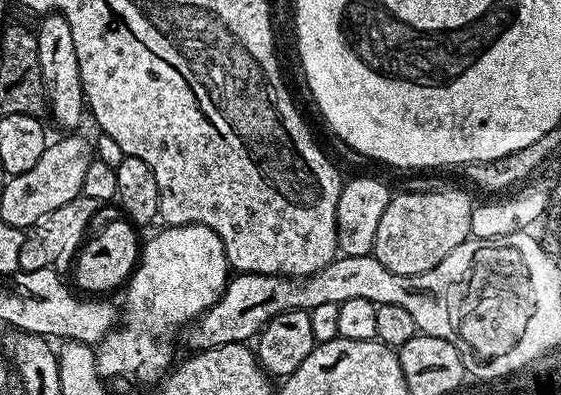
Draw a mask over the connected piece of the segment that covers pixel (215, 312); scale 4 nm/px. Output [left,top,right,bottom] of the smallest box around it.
[179,239,487,352]

